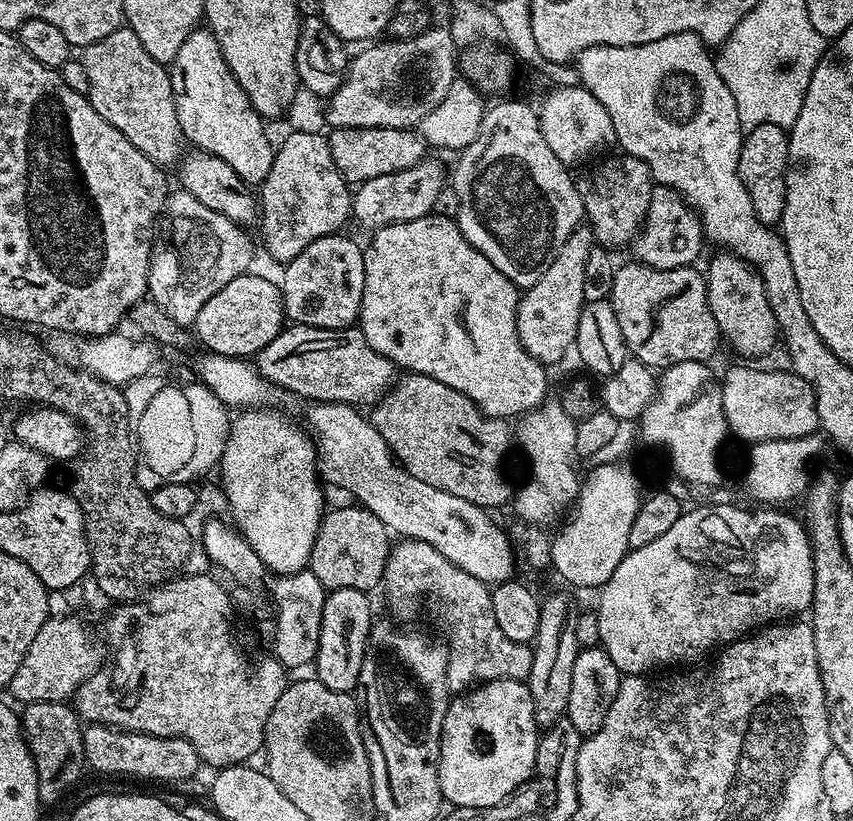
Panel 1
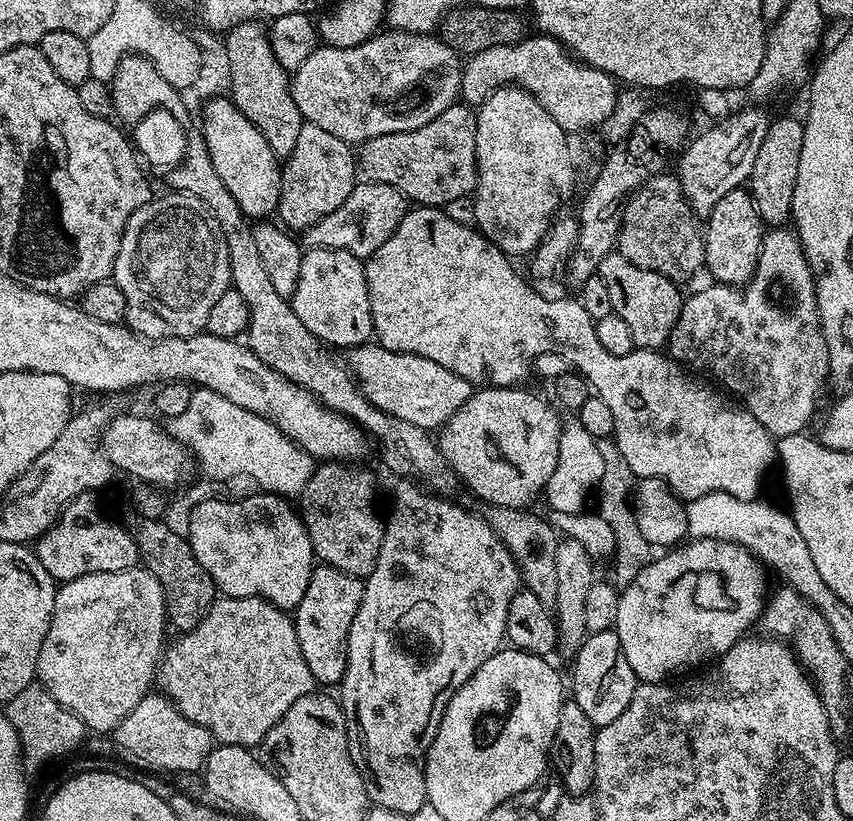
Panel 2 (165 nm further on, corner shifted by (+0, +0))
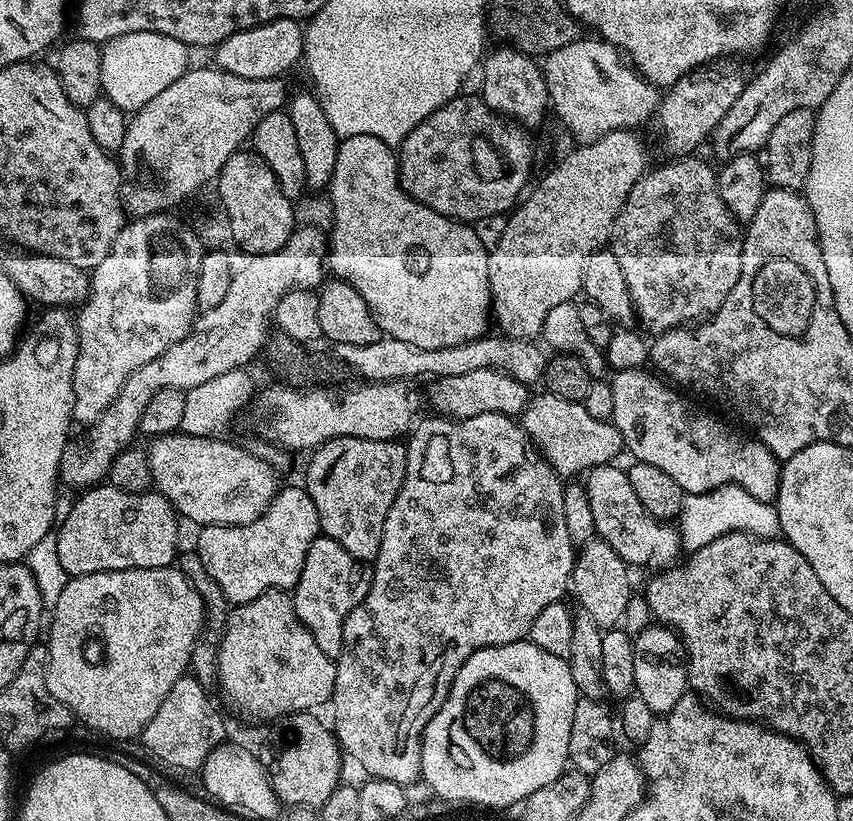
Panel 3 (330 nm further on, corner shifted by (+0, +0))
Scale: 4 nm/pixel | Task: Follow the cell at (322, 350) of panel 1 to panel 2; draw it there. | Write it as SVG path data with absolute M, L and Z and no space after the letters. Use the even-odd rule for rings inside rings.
M379 342L360 344L357 348L351 349L347 353L346 363L356 383L360 385L360 391L369 402L386 414L394 414L394 418L402 418L419 428L443 428L444 423L472 397L474 391L473 381L454 374L454 370L446 370L446 366L438 366L438 362L430 362L430 358L422 358L418 354L383 348Z

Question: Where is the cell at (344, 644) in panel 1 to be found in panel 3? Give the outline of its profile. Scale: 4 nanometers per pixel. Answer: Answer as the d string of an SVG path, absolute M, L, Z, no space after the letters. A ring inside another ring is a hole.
M321 534L314 538L314 542L310 542L304 569L291 597L298 618L304 623L304 628L314 634L314 642L318 642L322 654L339 657L344 645L344 623L366 598L369 579L369 569L356 560L354 554L338 546L334 538Z

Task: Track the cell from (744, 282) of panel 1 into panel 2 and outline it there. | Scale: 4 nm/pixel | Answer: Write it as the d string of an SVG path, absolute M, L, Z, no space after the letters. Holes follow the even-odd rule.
M747 187L730 190L719 200L718 206L710 210L702 228L704 238L704 268L718 284L743 286L752 279L758 266L758 254L764 241L766 225L754 206L754 198Z

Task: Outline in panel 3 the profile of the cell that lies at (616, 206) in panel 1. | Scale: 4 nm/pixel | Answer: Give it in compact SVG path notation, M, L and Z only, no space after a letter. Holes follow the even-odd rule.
M676 158L668 162L672 164L664 164L661 168L653 167L645 172L644 177L633 186L628 197L624 199L624 205L616 219L616 225L612 228L610 251L618 258L618 266L622 266L622 278L630 290L632 307L636 310L636 320L645 333L659 334L668 332L671 328L692 326L703 321L716 312L722 306L722 302L726 302L726 296L730 294L730 290L734 290L734 282L738 282L738 278L742 274L744 232L736 217L732 215L732 211L726 206L726 202L722 202L722 194L718 194L717 169L711 168L704 160L692 159L696 158Z

